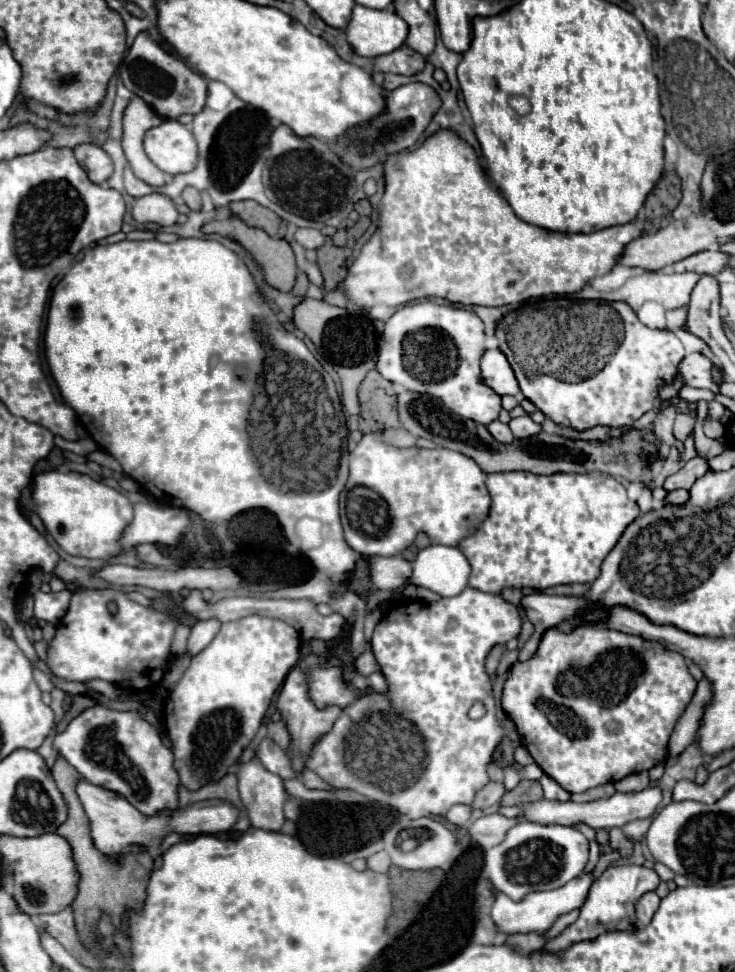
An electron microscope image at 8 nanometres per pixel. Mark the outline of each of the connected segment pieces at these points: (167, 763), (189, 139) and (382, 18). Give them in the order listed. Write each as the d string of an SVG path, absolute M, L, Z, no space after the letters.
M95 704L55 736L53 748L83 780L125 796L143 816L155 816L161 808L179 808L179 776L173 768L173 752L163 746L157 728L141 710L123 712Z
M163 120L145 132L143 146L149 160L167 174L189 172L197 162L195 136L179 120Z
M357 4L345 34L359 56L375 58L397 50L405 42L407 24L391 10L371 10Z

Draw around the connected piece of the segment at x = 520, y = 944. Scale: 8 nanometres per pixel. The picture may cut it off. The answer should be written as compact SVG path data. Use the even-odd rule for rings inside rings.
M531 932L531 934L513 934L513 936L507 938L505 944L511 946L511 948L517 948L519 954L531 954L531 952L545 946L545 938L541 934L535 934L535 932Z

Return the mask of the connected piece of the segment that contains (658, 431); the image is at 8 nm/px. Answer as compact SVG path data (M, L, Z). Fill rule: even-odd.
M669 404L665 408L659 410L657 418L653 420L653 434L665 444L665 446L673 446L673 448L681 448L683 444L673 436L673 420L675 420L675 406Z

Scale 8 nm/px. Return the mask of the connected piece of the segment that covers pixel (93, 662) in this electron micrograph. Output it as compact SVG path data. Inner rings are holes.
M115 588L73 592L71 606L47 646L47 666L55 678L67 682L89 682L95 678L123 688L143 690L157 684L171 658L171 638L177 622L173 616L143 608Z

